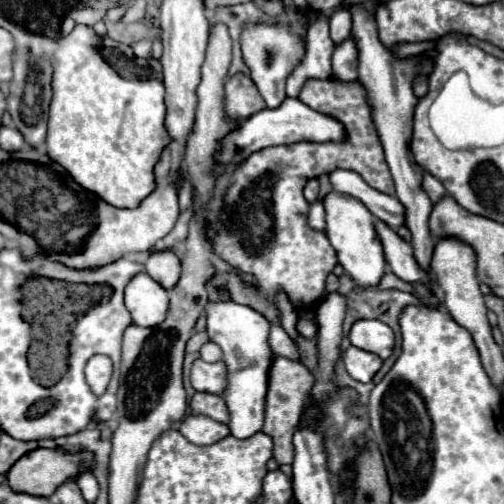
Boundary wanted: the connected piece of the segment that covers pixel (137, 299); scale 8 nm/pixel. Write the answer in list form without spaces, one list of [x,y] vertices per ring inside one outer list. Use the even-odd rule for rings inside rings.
[[[139,272],[125,286],[125,306],[131,314],[132,323],[137,326],[157,326],[167,314],[167,290],[145,272]]]

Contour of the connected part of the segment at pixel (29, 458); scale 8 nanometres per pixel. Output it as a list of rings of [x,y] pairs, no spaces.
[[[35,448],[31,452],[27,452],[23,458],[19,458],[7,472],[7,482],[11,486],[11,490],[15,492],[23,492],[23,494],[31,494],[31,496],[53,496],[53,492],[57,490],[57,486],[69,478],[77,476],[77,466],[83,464],[87,466],[89,462],[89,454],[69,454],[63,448],[59,450],[47,450],[47,448]]]

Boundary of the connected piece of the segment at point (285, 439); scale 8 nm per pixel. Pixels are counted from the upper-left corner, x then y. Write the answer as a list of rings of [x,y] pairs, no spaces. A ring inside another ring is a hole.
[[[273,358],[271,368],[269,368],[269,384],[267,384],[267,398],[265,398],[265,424],[263,432],[273,438],[275,450],[273,458],[279,464],[291,464],[293,462],[293,432],[297,430],[299,418],[303,414],[303,408],[309,404],[309,390],[313,386],[313,376],[311,372],[297,360],[289,358]]]

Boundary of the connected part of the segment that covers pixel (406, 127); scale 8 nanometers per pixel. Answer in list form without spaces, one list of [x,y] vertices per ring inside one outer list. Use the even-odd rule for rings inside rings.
[[[365,4],[351,6],[349,12],[351,12],[351,38],[355,38],[355,46],[359,50],[359,82],[367,88],[369,102],[373,108],[373,120],[385,150],[385,160],[395,180],[397,198],[405,206],[405,218],[407,218],[405,226],[413,234],[411,246],[415,250],[415,258],[423,270],[431,272],[429,262],[433,256],[435,242],[429,230],[429,216],[433,210],[433,202],[427,198],[427,194],[423,194],[423,190],[419,190],[419,182],[423,182],[423,168],[415,162],[409,150],[411,130],[413,130],[413,110],[417,106],[417,96],[413,94],[411,86],[413,86],[413,78],[419,72],[423,74],[431,72],[431,60],[419,62],[415,56],[407,60],[397,60],[395,54],[379,42],[373,14],[365,8]]]

